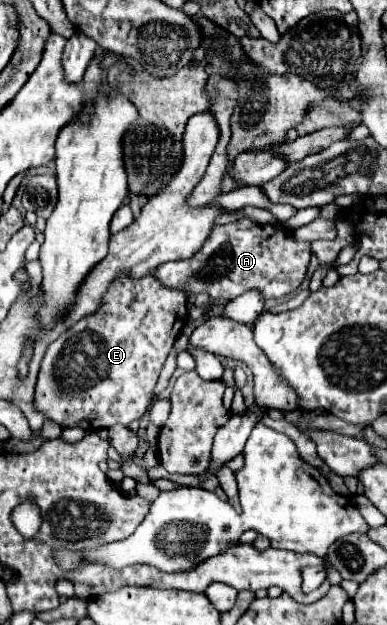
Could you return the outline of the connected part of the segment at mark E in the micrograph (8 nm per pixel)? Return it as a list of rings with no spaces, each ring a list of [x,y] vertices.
[[[152,273],[138,281],[118,277],[110,285],[108,301],[102,303],[98,313],[84,317],[48,345],[38,373],[34,409],[60,427],[82,427],[88,433],[116,423],[130,425],[134,419],[140,419],[154,399],[160,369],[172,351],[184,321],[188,319],[186,303],[188,299],[180,291],[162,287]]]

